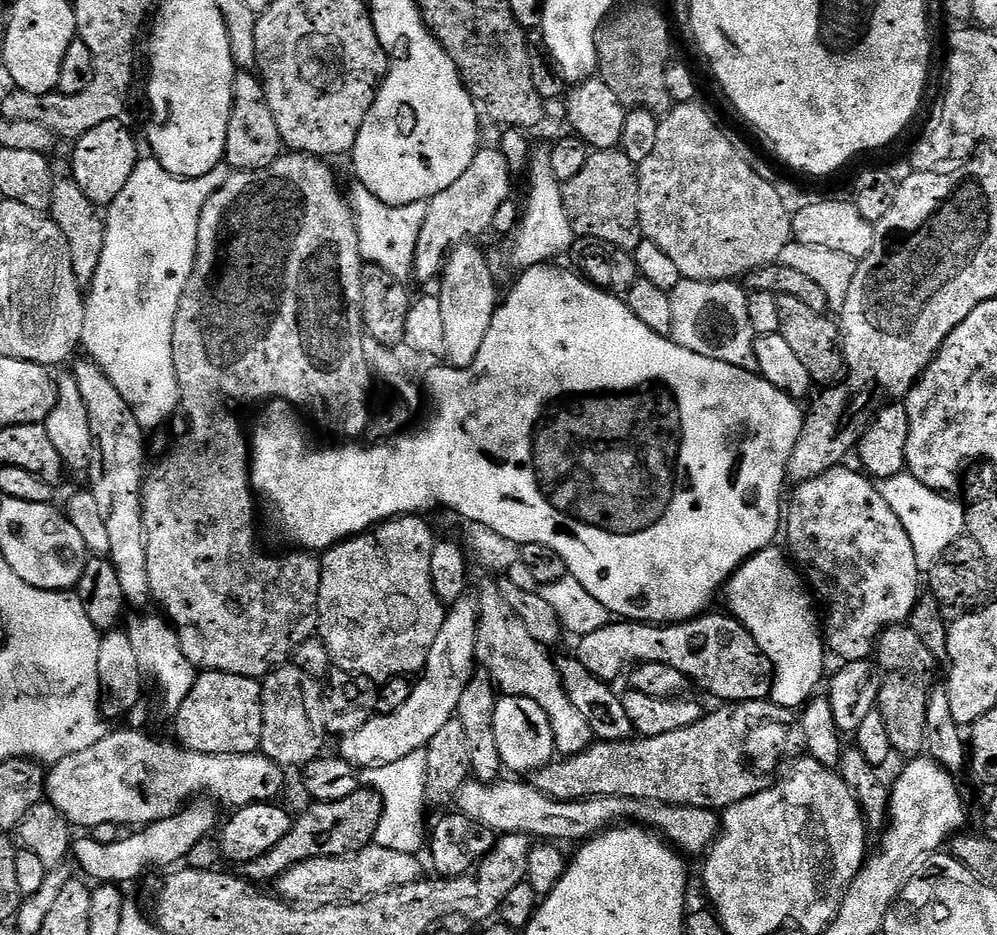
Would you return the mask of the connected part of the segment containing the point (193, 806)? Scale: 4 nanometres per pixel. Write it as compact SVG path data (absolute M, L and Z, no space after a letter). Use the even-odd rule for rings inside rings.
M200 802L189 803L176 815L155 820L152 824L133 831L136 832L133 836L125 835L118 842L110 842L110 846L105 846L103 842L94 842L91 838L77 839L70 849L71 855L74 860L76 856L77 866L85 872L83 875L89 881L117 886L125 886L124 884L130 883L131 880L138 879L151 864L165 867L164 869L179 865L190 854L191 847L209 836L216 824L216 812L211 808L213 805L196 803Z

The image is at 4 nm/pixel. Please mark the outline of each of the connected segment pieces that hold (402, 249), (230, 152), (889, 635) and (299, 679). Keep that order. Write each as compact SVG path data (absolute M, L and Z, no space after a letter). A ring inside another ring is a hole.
M358 182L353 183L350 203L352 213L356 215L358 246L365 265L373 264L386 270L386 274L394 274L394 278L411 281L414 254L418 250L418 236L422 234L422 226L426 223L427 203L410 202L406 206L390 206L374 198L374 194L370 194L370 190L366 190L366 186Z
M237 71L232 91L230 126L226 130L223 163L227 164L232 172L266 170L266 166L273 164L281 154L282 141L278 134L278 122L274 122L274 114L270 114L263 80L255 71Z
M897 626L881 634L874 660L881 669L889 668L882 680L878 710L882 714L882 722L886 722L893 753L900 755L901 752L904 758L919 757L926 748L926 712L934 687L932 671L938 664L938 658L926 650L922 638L914 634L911 626Z
M291 662L281 664L263 677L260 690L262 702L262 738L259 751L281 769L303 770L311 760L325 751L324 740L329 739L324 717L324 688L321 681L310 678Z

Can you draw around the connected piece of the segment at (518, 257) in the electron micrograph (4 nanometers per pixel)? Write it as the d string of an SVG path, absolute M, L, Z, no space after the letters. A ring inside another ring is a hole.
M537 147L532 153L530 161L530 177L532 181L528 184L528 205L525 203L522 208L522 219L518 231L515 233L514 241L516 245L512 248L512 264L516 270L526 268L538 268L547 265L549 262L556 262L560 255L571 253L572 227L570 226L570 218L566 214L566 202L564 201L564 190L558 182L558 178L554 178L554 170L550 170L551 151L547 147Z

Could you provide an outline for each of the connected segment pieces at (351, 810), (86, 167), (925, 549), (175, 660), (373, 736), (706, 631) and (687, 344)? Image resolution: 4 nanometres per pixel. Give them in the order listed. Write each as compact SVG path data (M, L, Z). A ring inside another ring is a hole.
M361 786L350 798L342 798L342 802L313 803L299 817L292 821L292 829L266 854L246 862L242 866L243 879L249 882L273 881L293 864L300 864L316 856L343 857L362 851L376 839L378 822L382 818L382 798L367 786Z
M123 119L102 122L82 134L80 140L75 141L72 152L72 168L70 174L82 186L82 194L90 198L98 206L107 206L115 202L118 194L130 182L137 161L141 159L142 152L136 149L136 136L124 125Z
M906 470L883 481L879 489L882 498L886 498L886 506L890 506L894 514L898 514L898 522L902 522L906 534L910 534L910 546L914 546L914 558L918 558L921 570L932 568L934 562L942 558L945 550L959 536L965 535L963 503L951 495L930 490L930 486L922 486L922 482L918 482L918 478L914 478Z
M136 614L136 617L126 625L126 631L130 638L130 646L134 646L134 654L138 656L140 670L149 681L156 683L156 688L160 691L160 708L168 714L175 714L182 706L182 702L186 702L186 698L190 694L190 690L194 686L198 672L193 668L192 663L186 658L186 654L182 654L182 646L180 639L176 633L176 629L168 623L163 615L157 616L140 616L144 614Z
M475 599L454 601L444 613L442 630L438 630L438 639L434 641L423 672L419 673L415 681L410 698L406 698L405 704L398 706L398 710L385 716L373 716L370 722L366 722L366 726L362 726L362 730L354 730L354 734L339 741L338 752L346 762L363 770L377 764L398 762L406 758L406 754L427 749L430 738L434 738L434 734L438 734L438 730L442 730L442 726L455 717L462 692L477 671L479 621L480 613Z
M701 614L692 620L681 620L679 624L646 624L621 619L619 622L610 622L602 630L594 630L594 634L579 637L580 644L574 649L577 660L586 666L591 676L597 676L605 682L616 682L616 679L633 666L658 662L662 666L671 666L678 670L693 685L701 684L712 696L717 696L720 702L730 704L755 704L758 700L767 700L772 694L774 683L774 669L772 663L762 654L758 642L746 630L741 620L731 614L712 616Z
M682 278L669 296L674 321L671 339L676 344L694 351L694 354L726 362L748 372L758 370L757 355L754 354L756 335L750 323L748 295L739 283Z

